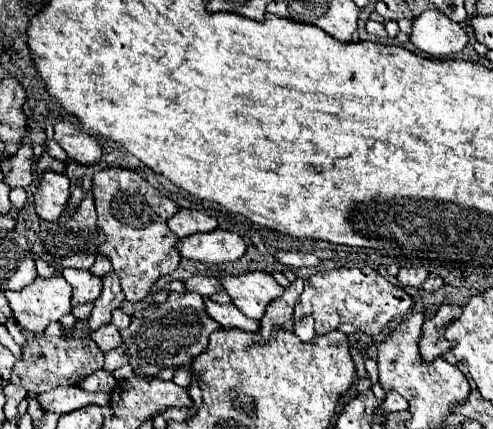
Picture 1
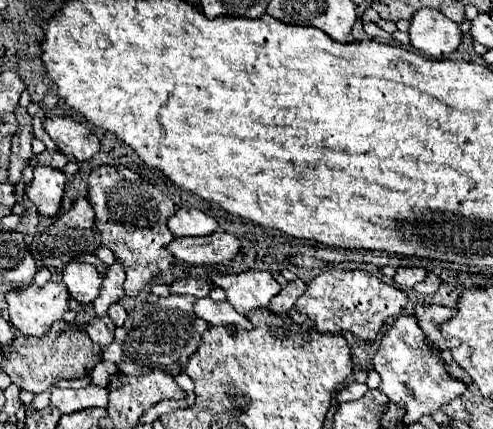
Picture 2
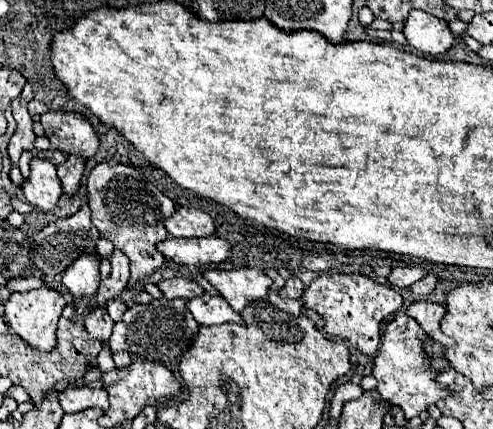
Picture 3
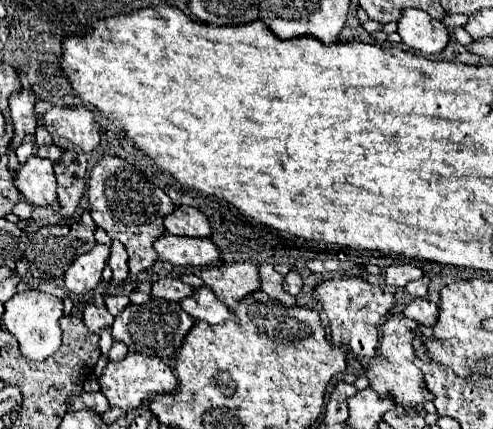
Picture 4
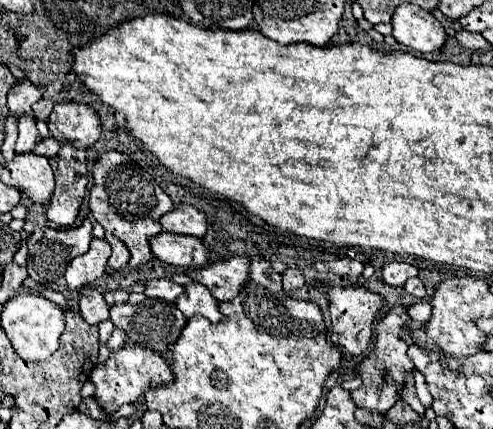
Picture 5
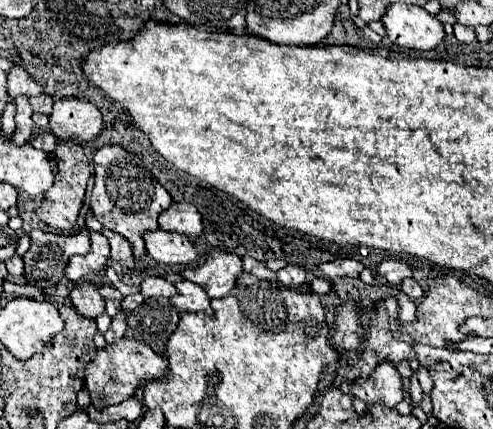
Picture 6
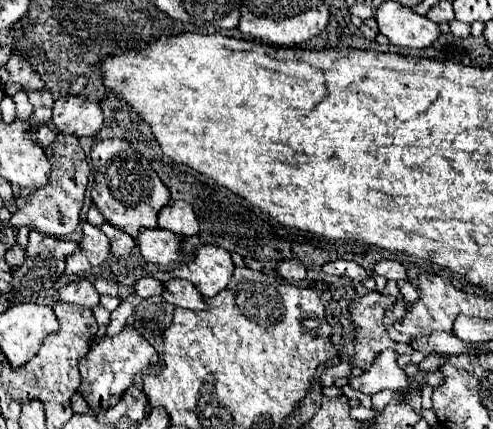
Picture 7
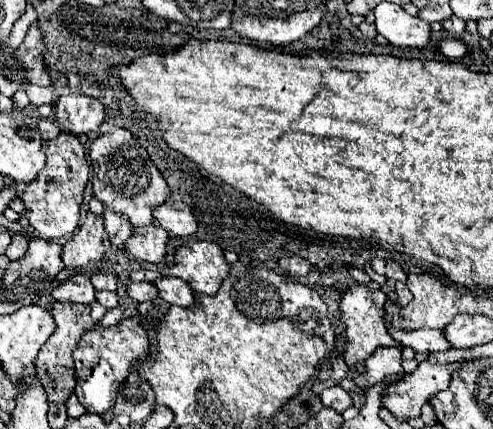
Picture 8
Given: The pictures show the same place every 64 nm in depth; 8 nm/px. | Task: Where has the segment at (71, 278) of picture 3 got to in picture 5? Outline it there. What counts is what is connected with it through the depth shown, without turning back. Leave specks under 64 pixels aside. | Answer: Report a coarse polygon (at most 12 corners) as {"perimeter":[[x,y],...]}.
{"perimeter":[[94,238],[88,254],[66,268],[66,282],[78,290],[106,270],[110,244]]}

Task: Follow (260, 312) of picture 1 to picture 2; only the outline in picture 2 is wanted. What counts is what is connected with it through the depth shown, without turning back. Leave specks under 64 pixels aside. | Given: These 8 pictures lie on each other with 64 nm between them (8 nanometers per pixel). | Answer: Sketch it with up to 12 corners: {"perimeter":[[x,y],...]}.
{"perimeter":[[270,272],[210,274],[240,314],[282,288]]}

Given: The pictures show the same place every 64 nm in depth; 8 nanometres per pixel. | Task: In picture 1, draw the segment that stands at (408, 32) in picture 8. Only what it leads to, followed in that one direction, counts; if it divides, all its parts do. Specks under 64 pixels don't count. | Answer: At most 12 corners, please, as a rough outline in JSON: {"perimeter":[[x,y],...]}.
{"perimeter":[[440,10],[412,22],[410,42],[434,58],[468,44],[460,24]]}

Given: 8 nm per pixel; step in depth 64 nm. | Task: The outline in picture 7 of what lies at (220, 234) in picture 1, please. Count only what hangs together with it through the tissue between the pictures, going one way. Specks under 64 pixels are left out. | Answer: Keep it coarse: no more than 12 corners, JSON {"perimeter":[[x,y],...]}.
{"perimeter":[[142,228],[138,254],[154,264],[180,260],[180,236]]}

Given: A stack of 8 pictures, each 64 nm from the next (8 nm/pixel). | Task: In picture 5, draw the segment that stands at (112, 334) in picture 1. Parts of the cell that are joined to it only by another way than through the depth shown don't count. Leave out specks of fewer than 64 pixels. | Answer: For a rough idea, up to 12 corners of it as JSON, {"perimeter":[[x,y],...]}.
{"perimeter":[[96,288],[80,290],[80,314],[88,324],[108,320],[108,304]]}

